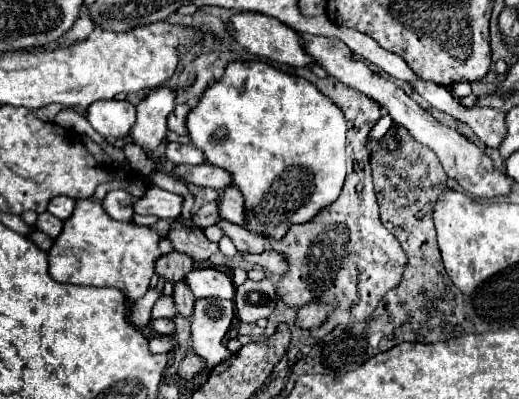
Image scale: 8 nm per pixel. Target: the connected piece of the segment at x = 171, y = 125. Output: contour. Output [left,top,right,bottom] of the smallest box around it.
[168,104,190,134]

